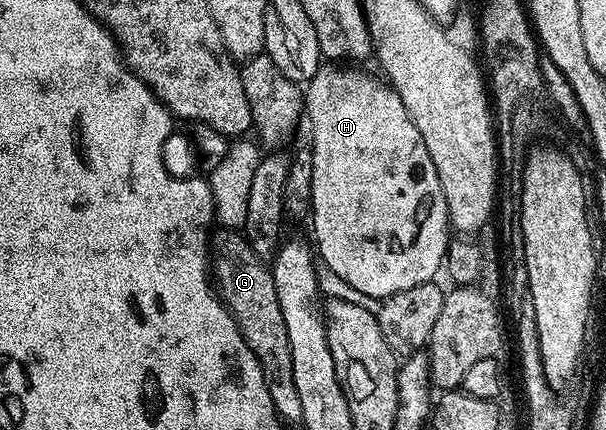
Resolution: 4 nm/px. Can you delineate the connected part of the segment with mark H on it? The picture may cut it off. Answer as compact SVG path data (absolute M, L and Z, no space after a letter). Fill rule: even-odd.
M322 64L304 86L304 118L310 121L310 130L314 133L312 141L312 192L310 193L310 210L314 214L314 238L316 254L321 265L331 270L346 286L351 286L363 299L381 300L396 292L404 292L408 288L416 288L416 284L435 281L439 276L438 269L443 269L446 251L452 241L450 213L444 200L444 192L440 188L440 176L436 176L436 164L432 164L432 156L428 156L428 148L424 148L424 140L412 124L400 96L389 82L381 77L373 78L366 70L357 70L354 64Z

